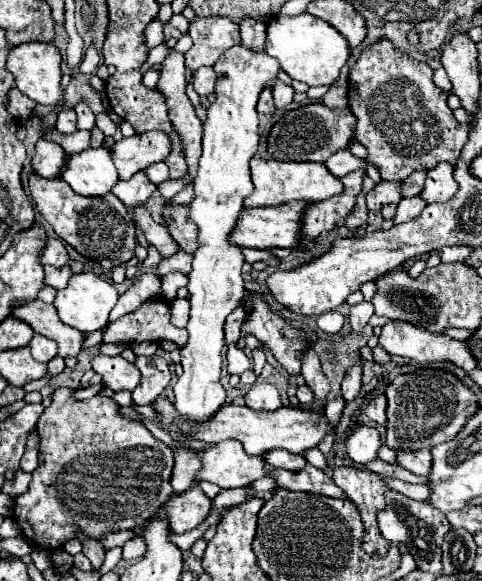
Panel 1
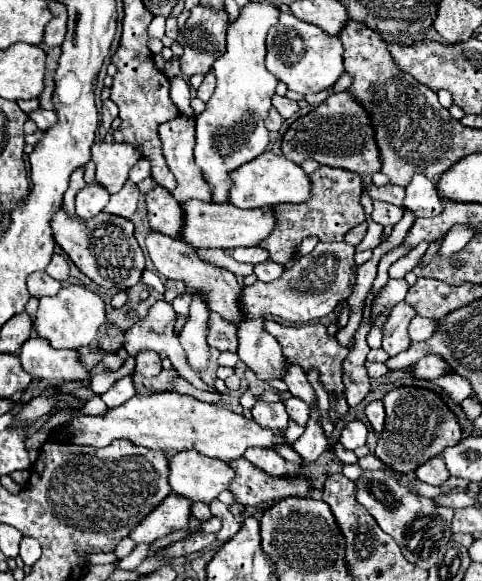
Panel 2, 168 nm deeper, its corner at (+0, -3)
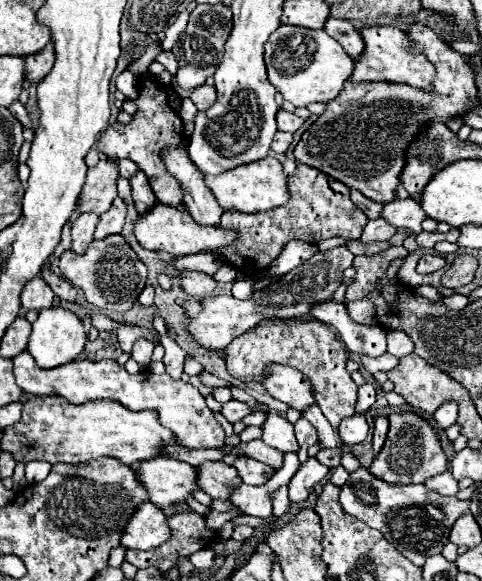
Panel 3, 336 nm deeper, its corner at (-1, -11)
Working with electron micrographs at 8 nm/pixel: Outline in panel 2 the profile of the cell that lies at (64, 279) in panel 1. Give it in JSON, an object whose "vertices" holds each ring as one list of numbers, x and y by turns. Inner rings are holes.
{"vertices":[[37,271,37,273,31,273,29,279,27,279,27,289,33,297,45,297,45,295,55,295,59,293,61,289,61,283,51,279,45,271]]}

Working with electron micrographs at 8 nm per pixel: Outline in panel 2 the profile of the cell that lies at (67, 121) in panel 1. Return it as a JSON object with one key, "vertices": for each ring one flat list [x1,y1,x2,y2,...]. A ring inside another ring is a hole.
{"vertices":[[45,109,31,111,29,113,29,119,33,119,41,131,45,131,51,125,55,125,55,113,53,111,45,111]]}

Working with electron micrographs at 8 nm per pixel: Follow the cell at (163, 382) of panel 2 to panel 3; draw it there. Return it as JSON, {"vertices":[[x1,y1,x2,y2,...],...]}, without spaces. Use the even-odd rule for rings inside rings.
{"vertices":[[22,351,14,359,14,375,16,383,30,395,60,395,70,403,88,403,92,399,112,399,120,401,122,405,130,407,132,411,154,409,160,415,160,423,176,433,176,439,184,443,188,449,202,449,202,447,222,447,224,445,224,429,212,417,212,411,206,405,204,395,190,383,180,379,172,379,168,373,154,375,150,371,140,371,136,375,128,373,122,365,114,359,90,361,90,359,76,359,72,363,42,369,36,365,28,351]]}

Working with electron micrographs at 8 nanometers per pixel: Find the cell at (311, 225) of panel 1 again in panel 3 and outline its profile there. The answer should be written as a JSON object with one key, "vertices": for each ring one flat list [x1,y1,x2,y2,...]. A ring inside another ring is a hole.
{"vertices":[[298,163,298,169,288,177,288,187,292,191,292,199,284,207,254,215,244,215,240,211,224,211,220,225,236,229,240,235,234,247,226,247,224,251,220,251,220,255,230,265,244,273,262,271,280,255,284,245,292,239,302,239,310,243,318,243,330,237,344,237,348,241,360,239,368,217,352,203,350,189,344,183,332,179,330,175,324,175,314,167]]}

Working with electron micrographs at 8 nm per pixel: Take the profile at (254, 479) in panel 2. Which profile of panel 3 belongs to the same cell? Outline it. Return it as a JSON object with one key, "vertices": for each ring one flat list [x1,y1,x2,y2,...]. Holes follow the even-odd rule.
{"vertices":[[204,461,200,467,202,491,212,499,230,499,232,493,242,485,242,479,234,465,224,461]]}

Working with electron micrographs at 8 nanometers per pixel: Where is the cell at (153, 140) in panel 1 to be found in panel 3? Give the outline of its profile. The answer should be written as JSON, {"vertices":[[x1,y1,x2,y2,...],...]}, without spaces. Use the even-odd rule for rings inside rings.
{"vertices":[[102,159,96,167,88,169,88,177,84,189,80,193,80,211,92,213,106,213,112,201,116,199,116,183,120,179,118,165,112,159]]}

